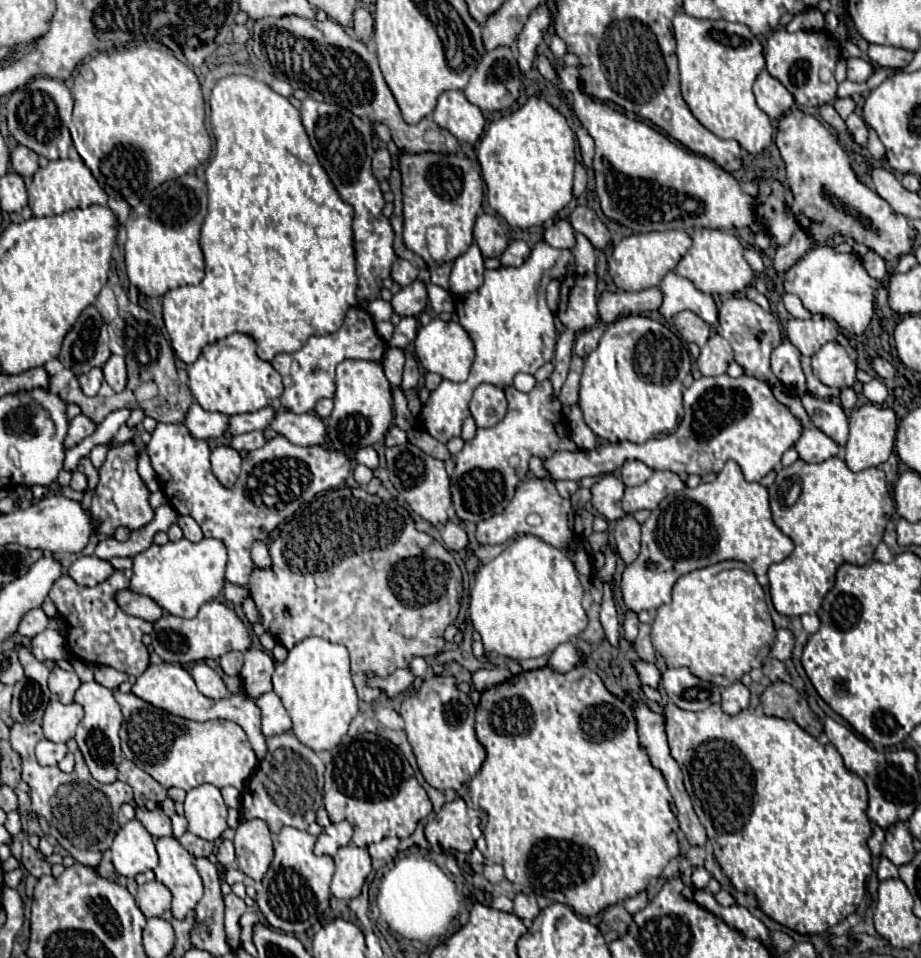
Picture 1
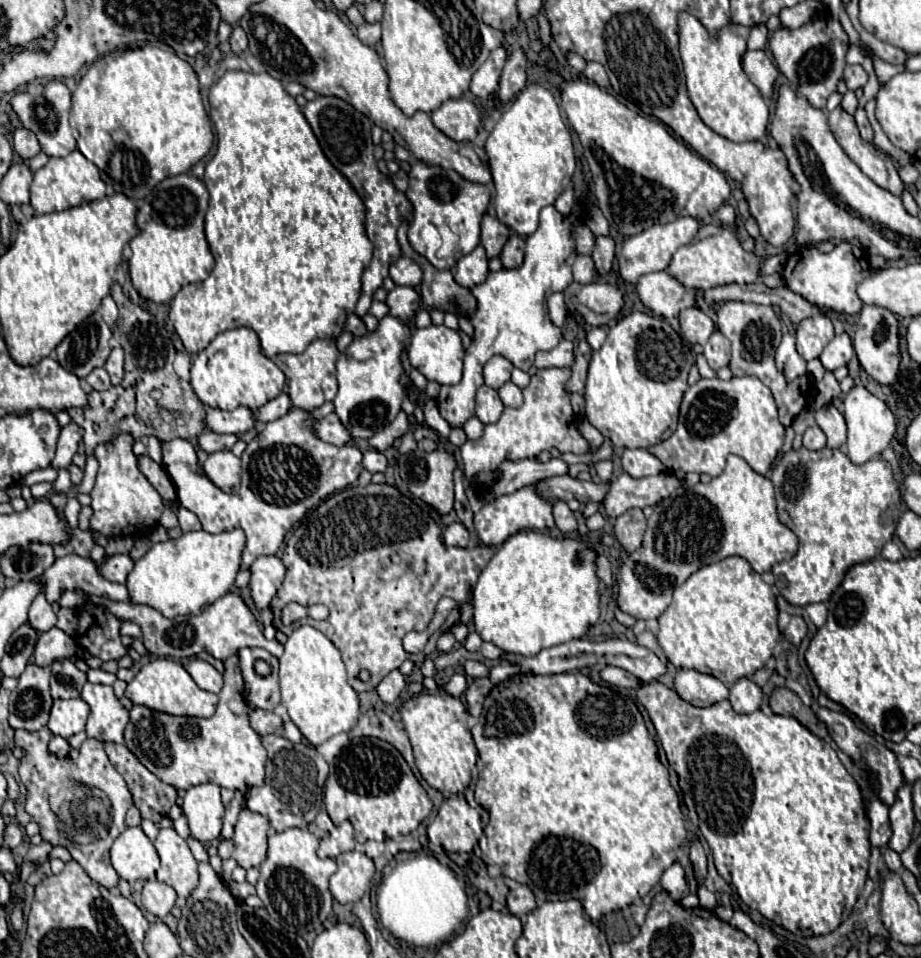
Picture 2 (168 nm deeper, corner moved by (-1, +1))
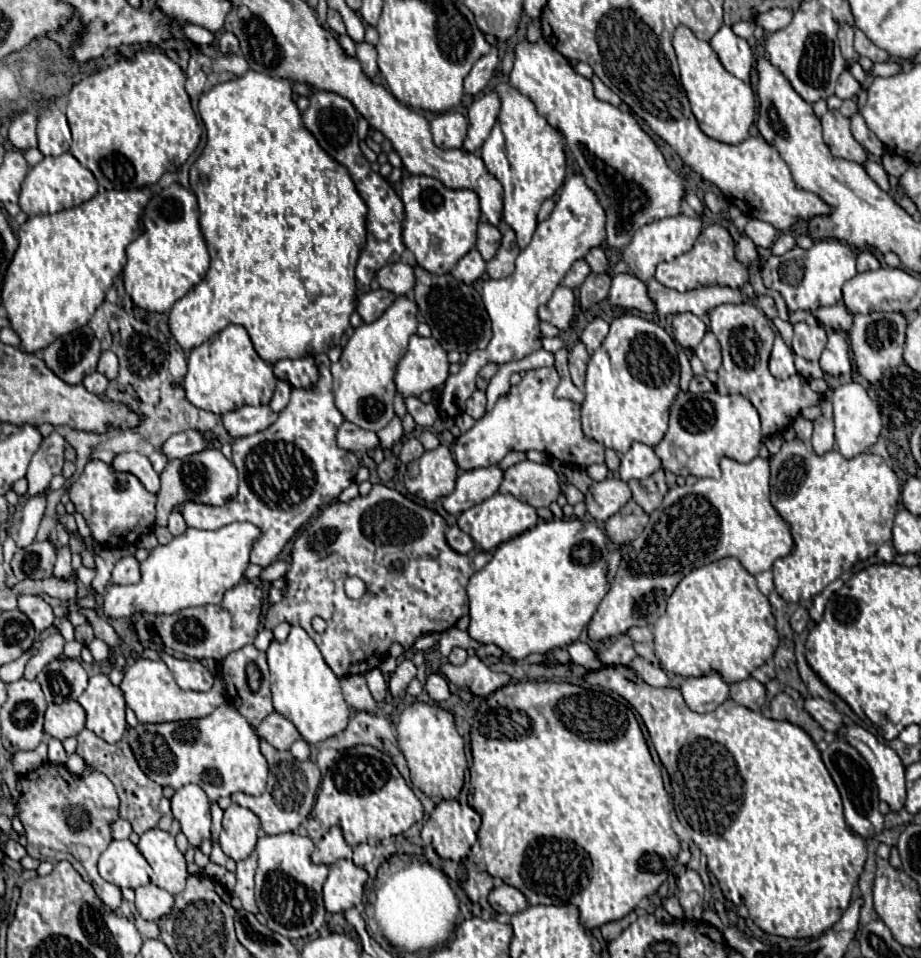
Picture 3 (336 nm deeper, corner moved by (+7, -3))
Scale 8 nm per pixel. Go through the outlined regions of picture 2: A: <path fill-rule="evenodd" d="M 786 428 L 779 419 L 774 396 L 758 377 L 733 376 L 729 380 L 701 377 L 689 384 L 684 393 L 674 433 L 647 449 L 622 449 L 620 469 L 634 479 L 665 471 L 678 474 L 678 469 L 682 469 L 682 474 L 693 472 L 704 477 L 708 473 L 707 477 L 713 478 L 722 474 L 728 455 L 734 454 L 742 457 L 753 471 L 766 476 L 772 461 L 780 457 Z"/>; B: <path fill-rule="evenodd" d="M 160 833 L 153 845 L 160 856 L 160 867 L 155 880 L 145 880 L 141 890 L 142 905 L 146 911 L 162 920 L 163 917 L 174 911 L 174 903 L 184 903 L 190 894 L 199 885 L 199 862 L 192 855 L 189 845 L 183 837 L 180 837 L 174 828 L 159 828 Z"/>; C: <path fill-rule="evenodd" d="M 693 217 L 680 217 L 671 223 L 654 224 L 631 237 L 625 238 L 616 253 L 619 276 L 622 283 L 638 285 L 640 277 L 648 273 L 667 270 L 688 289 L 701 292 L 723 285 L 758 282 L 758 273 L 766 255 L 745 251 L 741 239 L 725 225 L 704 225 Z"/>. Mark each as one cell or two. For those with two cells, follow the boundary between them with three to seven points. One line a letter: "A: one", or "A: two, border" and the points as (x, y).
A: two, border (648, 448), (658, 459), (666, 470)
B: two, border (155, 879), (169, 884), (176, 893), (178, 902)
C: two, border (700, 224), (690, 242), (680, 246), (673, 253), (667, 269)

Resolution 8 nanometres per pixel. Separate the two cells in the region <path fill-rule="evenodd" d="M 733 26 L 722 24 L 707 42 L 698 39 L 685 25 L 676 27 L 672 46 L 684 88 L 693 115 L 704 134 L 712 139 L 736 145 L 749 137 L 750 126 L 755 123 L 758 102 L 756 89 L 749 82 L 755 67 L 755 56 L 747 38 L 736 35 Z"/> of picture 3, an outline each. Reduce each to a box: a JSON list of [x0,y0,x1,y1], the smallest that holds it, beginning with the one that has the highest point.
[[707,24,755,83],[672,25,758,145]]

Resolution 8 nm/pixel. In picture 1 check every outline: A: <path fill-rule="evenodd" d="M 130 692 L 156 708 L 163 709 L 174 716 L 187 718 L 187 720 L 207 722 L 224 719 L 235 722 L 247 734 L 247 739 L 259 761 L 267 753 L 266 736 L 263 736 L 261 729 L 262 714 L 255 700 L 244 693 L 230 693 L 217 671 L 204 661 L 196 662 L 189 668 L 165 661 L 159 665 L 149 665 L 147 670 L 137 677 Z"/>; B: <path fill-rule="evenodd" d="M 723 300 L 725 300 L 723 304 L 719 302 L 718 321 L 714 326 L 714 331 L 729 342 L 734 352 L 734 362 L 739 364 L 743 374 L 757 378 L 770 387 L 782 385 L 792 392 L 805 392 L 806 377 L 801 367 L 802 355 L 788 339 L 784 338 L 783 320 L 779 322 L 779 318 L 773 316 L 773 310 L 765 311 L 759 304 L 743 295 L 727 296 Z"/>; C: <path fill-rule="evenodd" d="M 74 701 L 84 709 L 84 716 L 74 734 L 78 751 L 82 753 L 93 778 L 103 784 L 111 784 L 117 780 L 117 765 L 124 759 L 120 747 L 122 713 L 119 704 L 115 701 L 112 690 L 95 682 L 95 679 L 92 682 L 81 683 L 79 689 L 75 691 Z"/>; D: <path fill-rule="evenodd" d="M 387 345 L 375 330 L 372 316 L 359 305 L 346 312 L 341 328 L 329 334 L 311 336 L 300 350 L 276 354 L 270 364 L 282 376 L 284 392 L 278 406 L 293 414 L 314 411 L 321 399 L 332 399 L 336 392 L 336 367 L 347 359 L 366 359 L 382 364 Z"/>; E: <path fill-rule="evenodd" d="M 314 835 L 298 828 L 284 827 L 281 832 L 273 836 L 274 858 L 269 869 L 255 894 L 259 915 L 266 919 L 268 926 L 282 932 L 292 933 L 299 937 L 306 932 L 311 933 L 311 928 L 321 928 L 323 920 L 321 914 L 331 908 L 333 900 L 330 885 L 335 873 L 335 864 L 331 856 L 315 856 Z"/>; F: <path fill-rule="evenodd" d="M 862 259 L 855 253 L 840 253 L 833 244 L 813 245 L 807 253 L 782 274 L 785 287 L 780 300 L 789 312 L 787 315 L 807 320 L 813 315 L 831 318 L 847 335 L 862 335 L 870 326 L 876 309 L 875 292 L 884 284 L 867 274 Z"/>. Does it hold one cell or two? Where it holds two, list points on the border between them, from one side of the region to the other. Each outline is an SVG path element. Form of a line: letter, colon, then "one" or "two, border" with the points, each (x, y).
A: two, border (189, 668), (188, 670), (196, 687), (208, 697), (219, 699), (230, 694)
B: two, border (783, 337), (771, 351), (769, 357), (770, 370), (782, 384)
C: one
D: one
E: one
F: two, border (783, 292), (787, 291), (795, 294), (812, 315)

